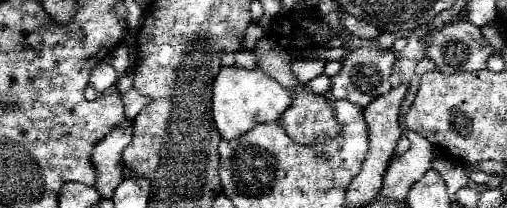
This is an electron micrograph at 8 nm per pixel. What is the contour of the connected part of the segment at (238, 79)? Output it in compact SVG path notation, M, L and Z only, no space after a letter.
M223 66L213 82L213 98L211 98L213 120L219 134L225 140L245 134L255 124L279 120L289 104L291 104L291 90L279 86L279 82L263 74L259 68L249 70L241 66Z

